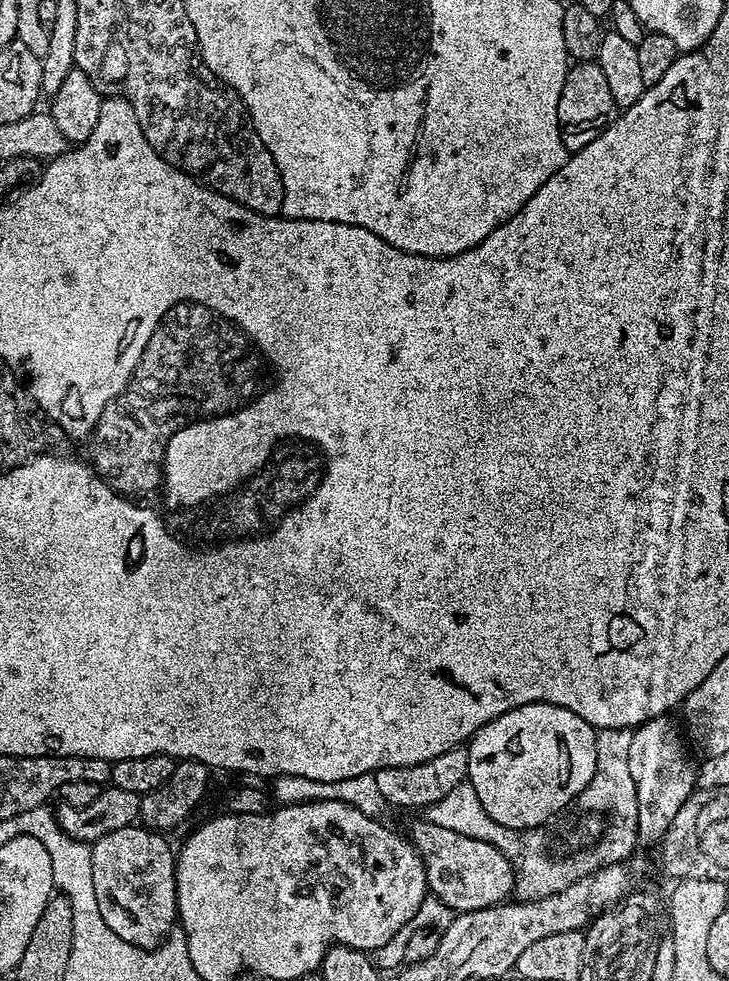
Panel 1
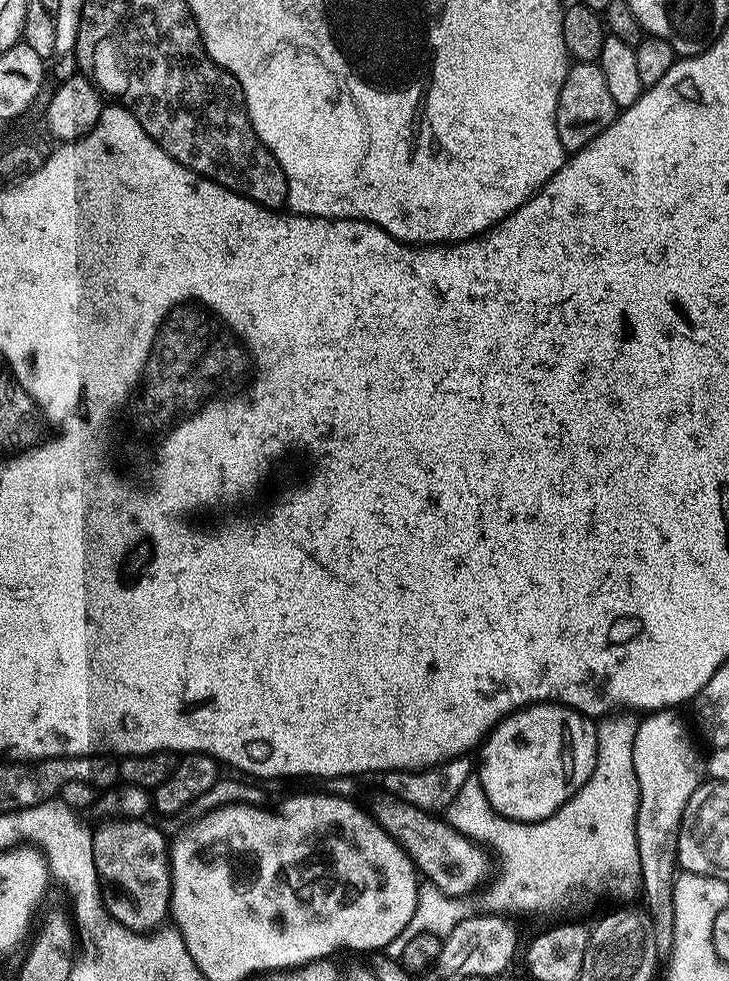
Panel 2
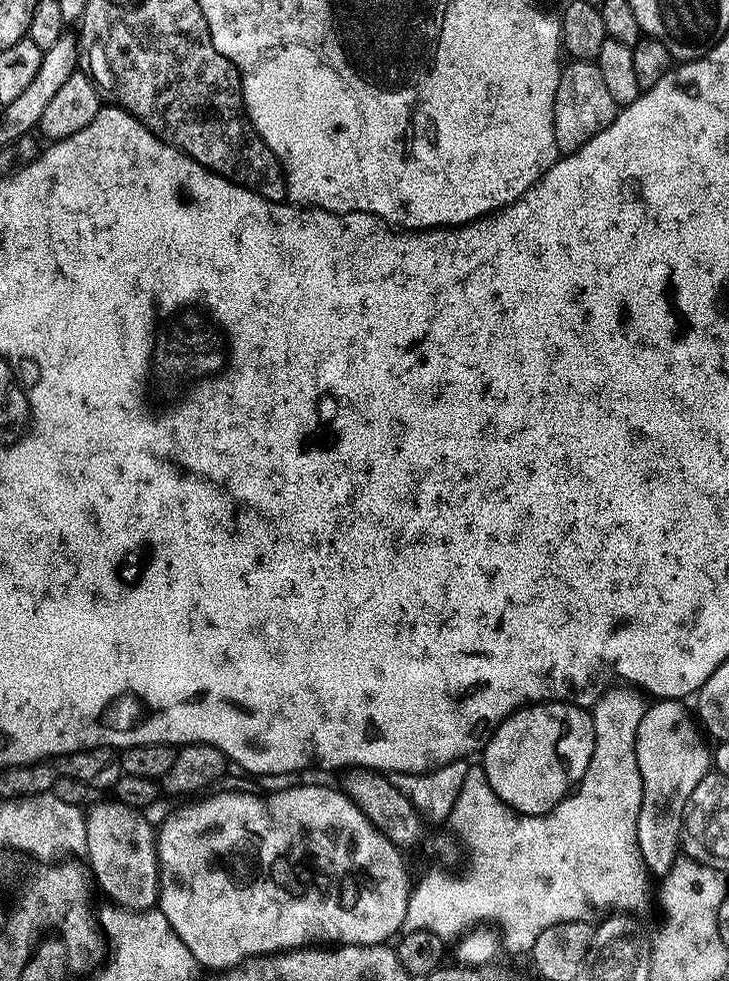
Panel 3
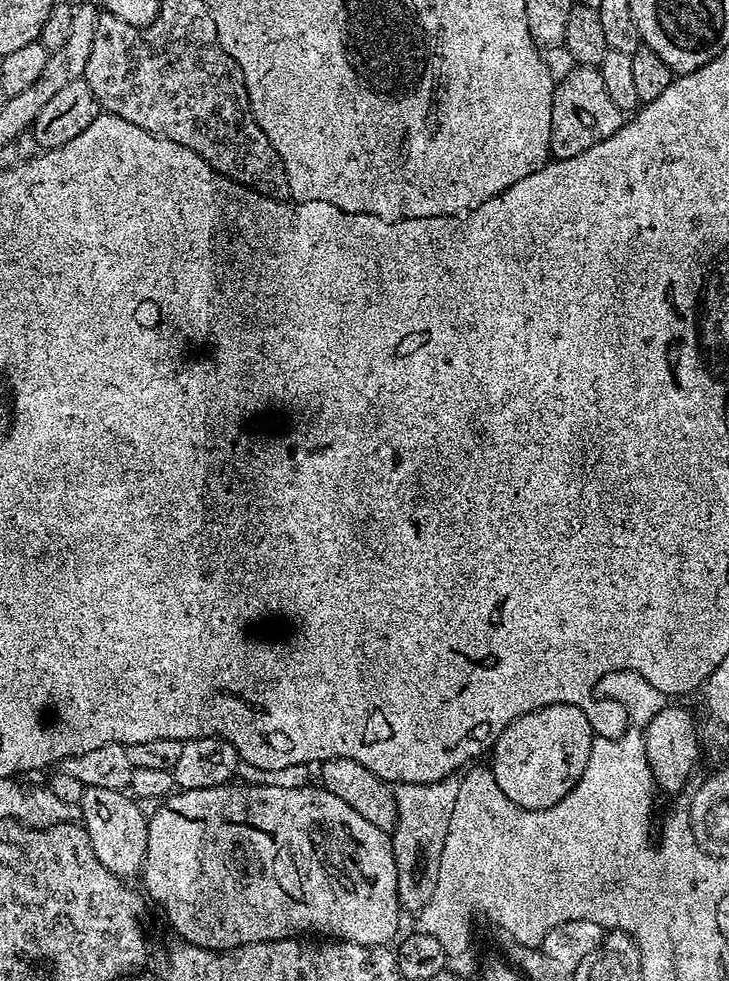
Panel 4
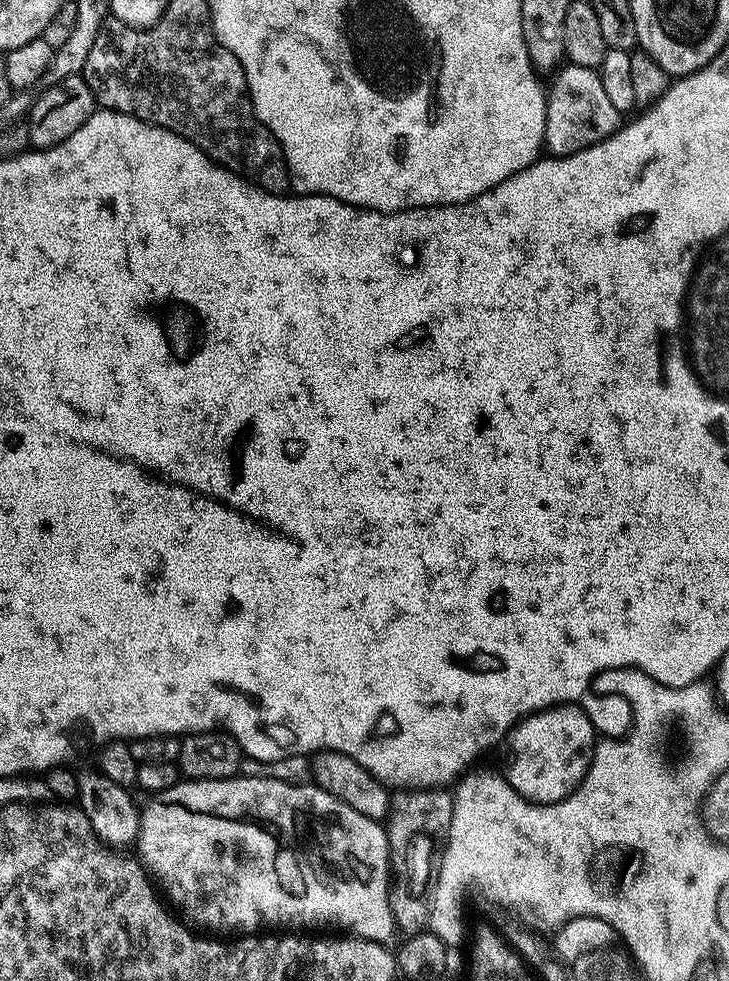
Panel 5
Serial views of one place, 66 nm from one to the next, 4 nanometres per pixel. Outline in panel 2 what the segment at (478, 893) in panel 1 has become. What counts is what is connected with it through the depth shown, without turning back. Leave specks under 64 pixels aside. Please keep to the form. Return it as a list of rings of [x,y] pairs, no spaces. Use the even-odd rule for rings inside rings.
[[[383,790],[372,800],[370,815],[376,821],[376,825],[398,846],[404,849],[405,854],[416,865],[416,871],[427,883],[435,888],[440,888],[445,895],[460,898],[474,889],[484,874],[485,851],[469,840],[458,830],[448,825],[447,819],[439,815],[423,812],[418,806],[406,802],[402,798]],[[425,876],[425,877],[424,877]]]

